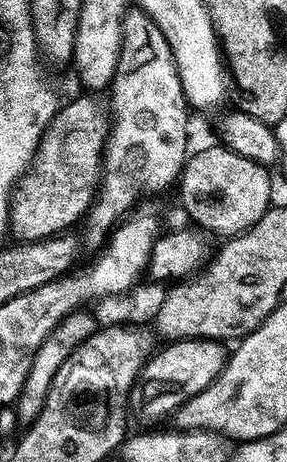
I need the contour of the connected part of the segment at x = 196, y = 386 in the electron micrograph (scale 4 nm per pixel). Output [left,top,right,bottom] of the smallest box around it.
[129,340,228,423]

